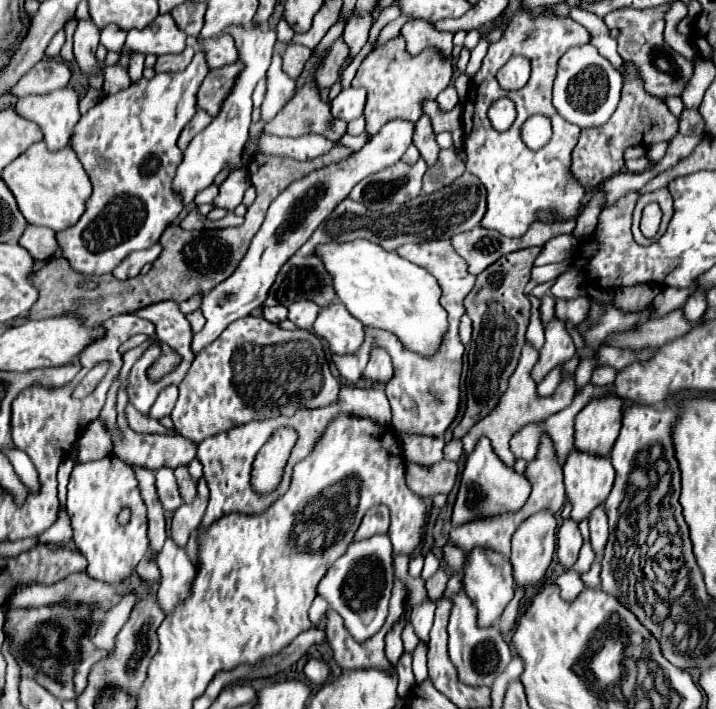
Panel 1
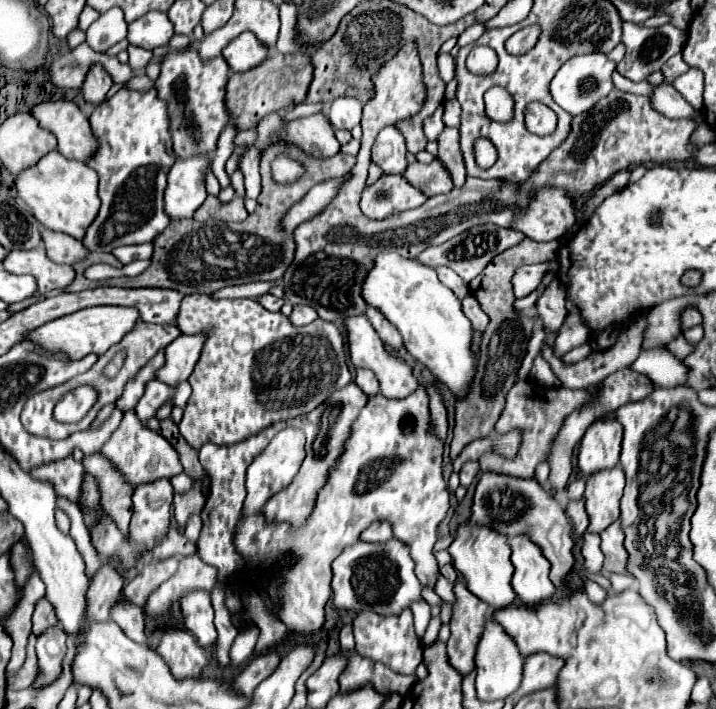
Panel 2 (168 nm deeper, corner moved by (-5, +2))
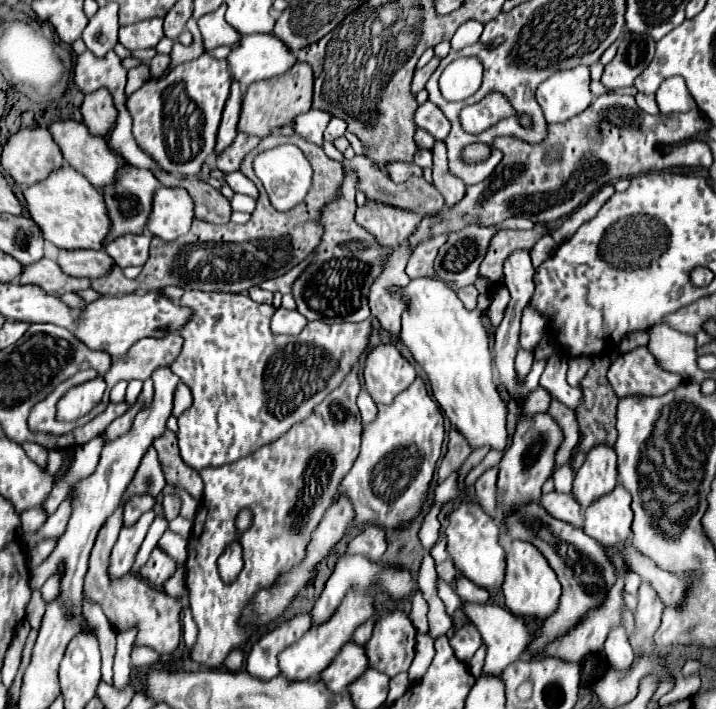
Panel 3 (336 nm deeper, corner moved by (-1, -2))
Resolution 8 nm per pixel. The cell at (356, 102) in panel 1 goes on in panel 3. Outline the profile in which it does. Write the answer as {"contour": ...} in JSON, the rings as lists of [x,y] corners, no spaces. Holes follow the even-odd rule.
{"contour":[[[332,118],[330,124],[328,124],[328,128],[326,128],[326,132],[324,132],[324,140],[334,142],[334,140],[340,138],[344,132],[346,132],[346,124],[344,124],[344,120],[340,120],[340,118]]]}

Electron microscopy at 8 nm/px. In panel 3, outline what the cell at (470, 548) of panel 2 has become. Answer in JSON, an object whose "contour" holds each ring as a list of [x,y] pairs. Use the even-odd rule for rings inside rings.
{"contour":[[[462,502],[448,518],[446,526],[448,552],[454,560],[454,566],[460,574],[474,580],[482,588],[500,588],[502,576],[506,570],[506,554],[500,546],[500,528],[492,516],[488,516],[480,504]]]}

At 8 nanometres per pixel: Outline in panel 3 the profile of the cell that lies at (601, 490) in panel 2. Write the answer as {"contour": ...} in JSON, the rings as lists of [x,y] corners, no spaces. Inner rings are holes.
{"contour":[[[622,484],[614,488],[614,492],[598,498],[586,510],[584,532],[598,540],[602,546],[612,548],[624,544],[632,534],[632,508],[630,508],[630,494]]]}

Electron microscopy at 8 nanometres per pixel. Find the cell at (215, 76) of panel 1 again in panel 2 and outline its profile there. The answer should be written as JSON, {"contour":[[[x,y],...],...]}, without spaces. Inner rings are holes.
{"contour":[[[270,52],[268,58],[246,70],[246,72],[232,72],[226,84],[226,108],[230,114],[230,124],[238,132],[250,130],[256,126],[256,122],[266,116],[268,112],[278,112],[290,104],[300,104],[306,98],[310,80],[312,80],[312,64],[308,54],[280,54],[280,52]],[[288,76],[286,82],[282,82]]]}

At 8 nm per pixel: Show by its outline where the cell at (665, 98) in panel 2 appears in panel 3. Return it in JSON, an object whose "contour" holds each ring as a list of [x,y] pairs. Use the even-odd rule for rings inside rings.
{"contour":[[[636,94],[636,104],[638,108],[642,108],[648,114],[658,114],[658,108],[654,104],[654,96],[646,96],[646,94]]]}

